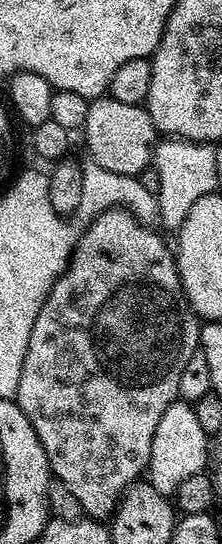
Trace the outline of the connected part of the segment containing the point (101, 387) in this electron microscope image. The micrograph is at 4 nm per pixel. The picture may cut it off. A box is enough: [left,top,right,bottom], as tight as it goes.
[16,208,199,519]

